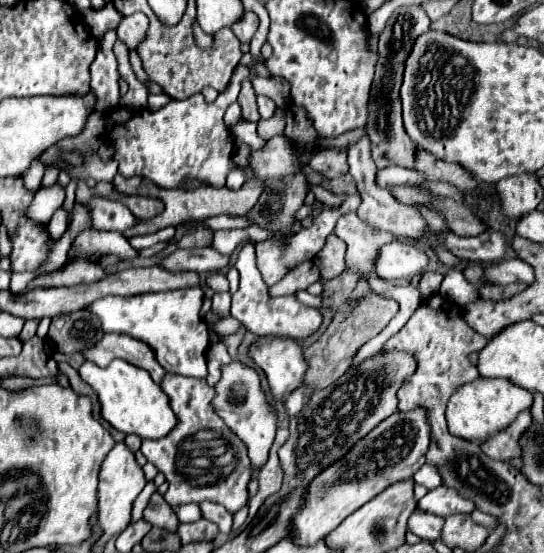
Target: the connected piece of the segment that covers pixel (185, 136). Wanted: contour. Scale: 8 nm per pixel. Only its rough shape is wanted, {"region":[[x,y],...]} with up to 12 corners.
{"region":[[248,67],[206,103],[111,110],[122,175],[164,189],[224,187],[234,139],[222,117]]}

